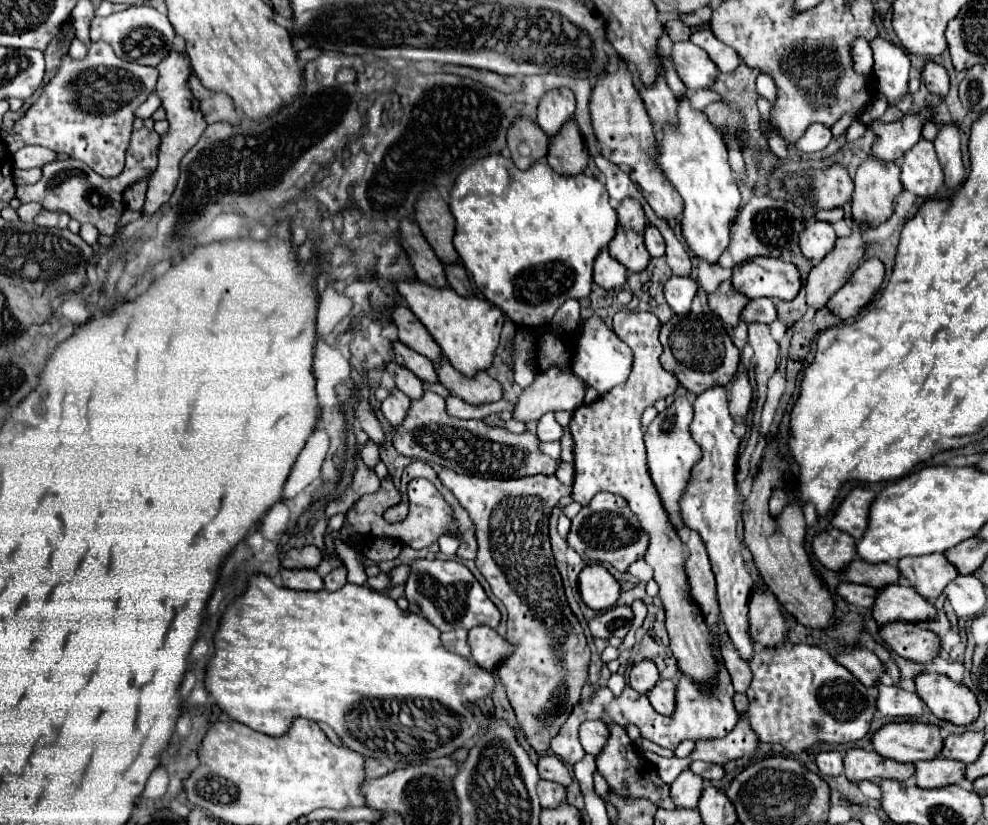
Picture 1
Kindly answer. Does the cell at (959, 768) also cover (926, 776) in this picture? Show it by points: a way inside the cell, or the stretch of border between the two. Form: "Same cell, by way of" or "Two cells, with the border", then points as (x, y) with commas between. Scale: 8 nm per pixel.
Same cell, by way of (939, 764)

